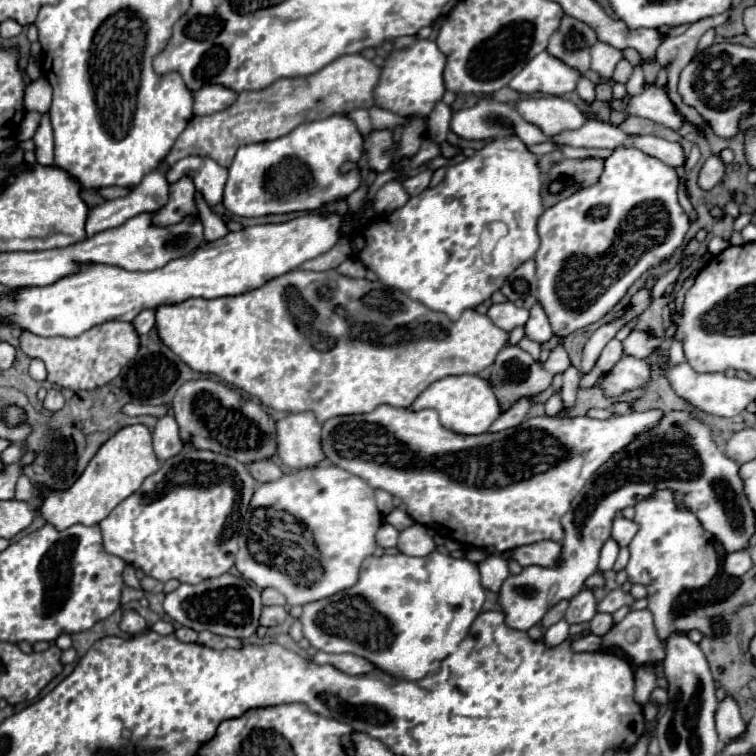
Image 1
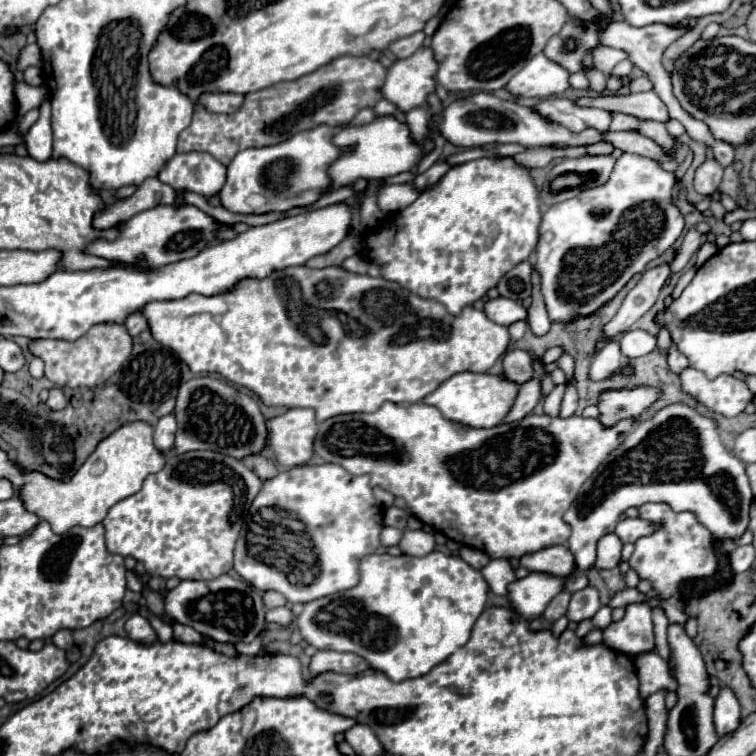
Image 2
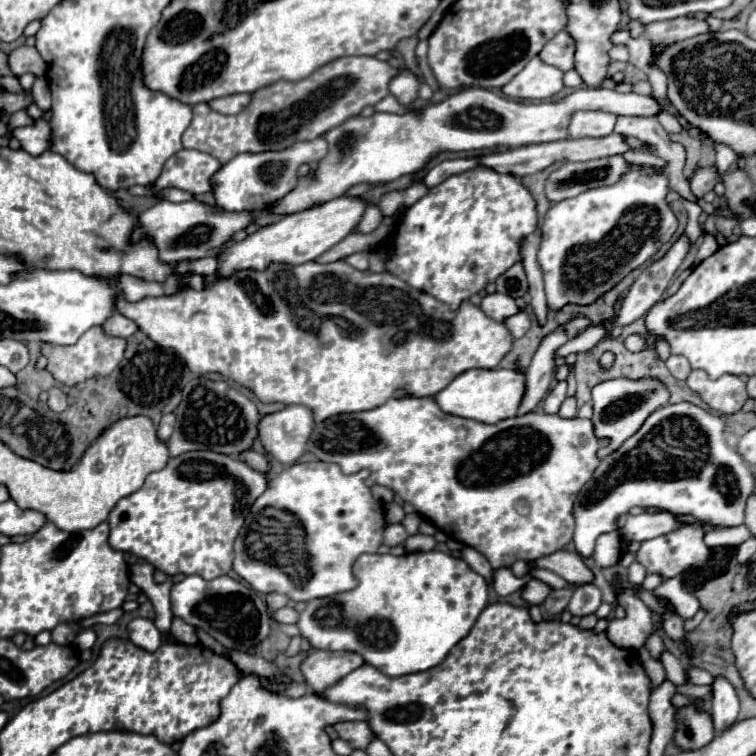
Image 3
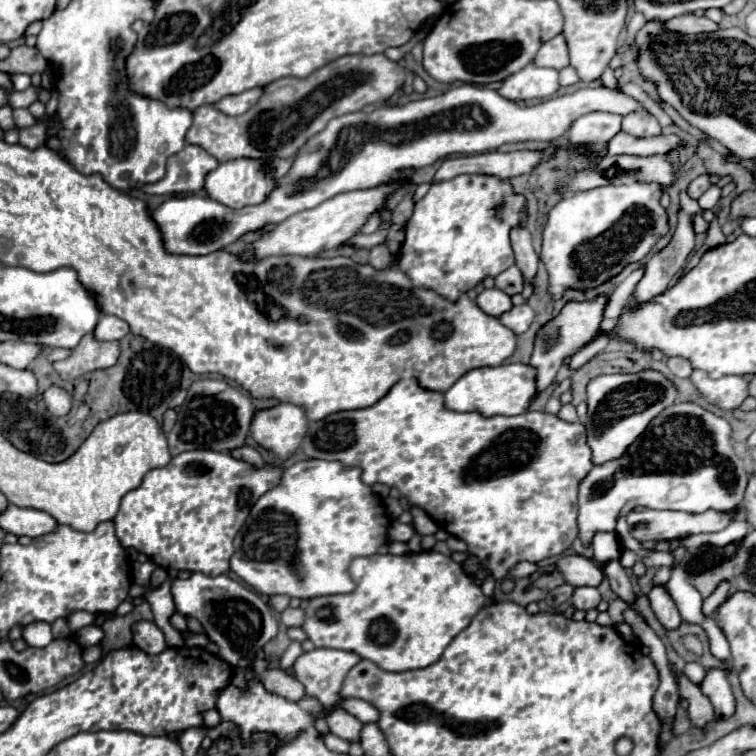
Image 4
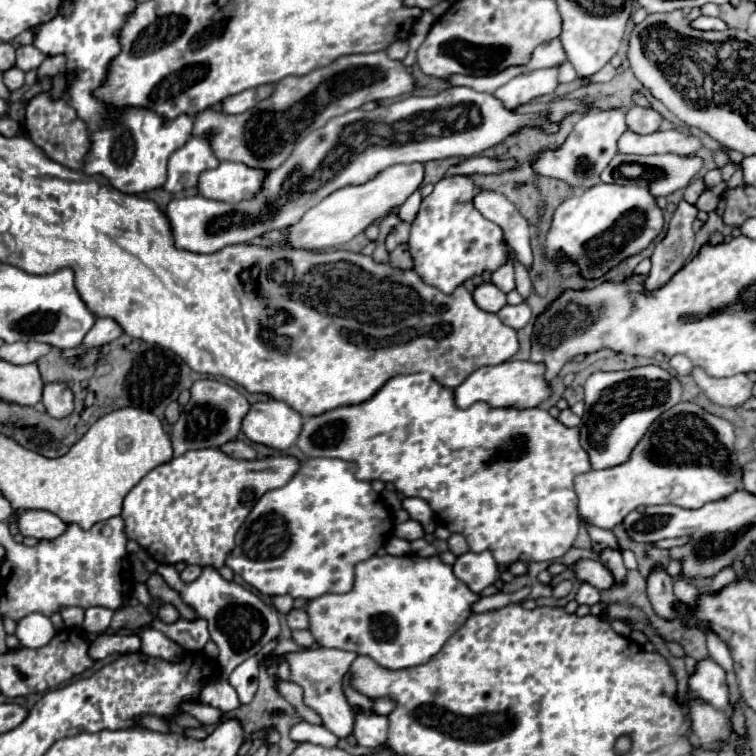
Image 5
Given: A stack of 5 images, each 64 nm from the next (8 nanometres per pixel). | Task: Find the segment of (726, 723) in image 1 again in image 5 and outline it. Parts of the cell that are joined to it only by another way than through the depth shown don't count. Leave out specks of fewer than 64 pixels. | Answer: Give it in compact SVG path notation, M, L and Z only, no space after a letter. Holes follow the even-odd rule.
M712 658L698 660L694 672L690 674L688 688L696 692L702 700L708 700L718 710L728 708L728 686L726 686L726 672L720 664Z

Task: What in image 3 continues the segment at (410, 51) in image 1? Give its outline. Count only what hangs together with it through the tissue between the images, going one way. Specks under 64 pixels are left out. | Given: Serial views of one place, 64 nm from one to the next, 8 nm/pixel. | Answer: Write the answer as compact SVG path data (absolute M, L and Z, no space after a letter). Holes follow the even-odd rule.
M400 70L400 74L390 82L390 94L394 94L402 106L410 104L418 94L416 76L410 70Z

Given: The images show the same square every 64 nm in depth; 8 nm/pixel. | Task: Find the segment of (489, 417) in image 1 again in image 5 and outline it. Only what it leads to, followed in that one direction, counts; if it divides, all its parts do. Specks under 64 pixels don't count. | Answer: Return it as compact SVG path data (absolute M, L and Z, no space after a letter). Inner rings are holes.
M508 360L496 366L482 366L476 372L472 372L458 388L454 388L456 406L468 408L474 402L488 402L492 408L504 408L504 406L536 408L540 402L552 396L552 386L544 378L544 372L546 372L544 364L520 362L520 360Z

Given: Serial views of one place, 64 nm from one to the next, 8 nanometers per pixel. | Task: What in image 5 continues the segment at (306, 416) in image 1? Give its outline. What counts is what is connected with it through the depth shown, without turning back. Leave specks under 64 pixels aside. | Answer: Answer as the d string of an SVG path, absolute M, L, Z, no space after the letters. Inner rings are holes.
M266 400L250 406L248 416L244 416L242 432L252 442L266 444L274 450L284 452L296 442L302 424L304 418L286 402Z

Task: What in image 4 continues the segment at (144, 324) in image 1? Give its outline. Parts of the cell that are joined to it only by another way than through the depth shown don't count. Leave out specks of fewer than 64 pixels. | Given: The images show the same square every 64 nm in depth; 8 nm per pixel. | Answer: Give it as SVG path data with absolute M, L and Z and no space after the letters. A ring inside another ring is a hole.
M104 314L98 320L92 334L96 336L96 340L120 340L122 336L128 334L128 324L124 320L120 320L120 318L116 318L116 316Z

